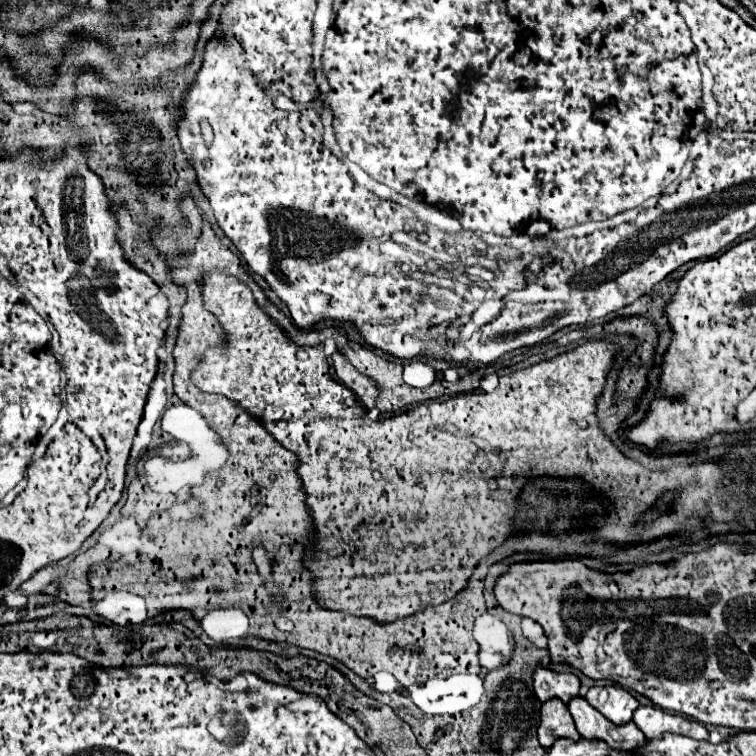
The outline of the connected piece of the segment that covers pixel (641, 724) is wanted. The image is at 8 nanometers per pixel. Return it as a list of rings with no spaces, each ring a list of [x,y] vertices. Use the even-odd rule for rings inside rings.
[[[640,705],[634,711],[632,721],[646,735],[646,739],[660,737],[666,731],[686,735],[686,737],[692,737],[692,739],[708,739],[708,731],[702,723],[690,721],[688,717],[682,717],[682,715],[668,713],[660,707],[654,707],[654,705]]]

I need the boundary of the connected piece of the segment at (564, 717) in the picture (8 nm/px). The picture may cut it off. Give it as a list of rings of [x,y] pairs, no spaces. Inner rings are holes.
[[[548,699],[542,703],[540,709],[540,727],[538,727],[538,741],[542,747],[550,747],[554,739],[568,737],[580,739],[580,733],[574,727],[574,719],[560,699]]]

